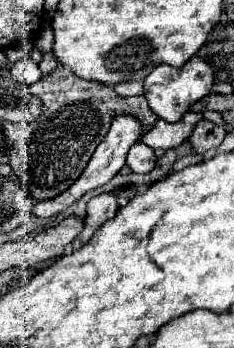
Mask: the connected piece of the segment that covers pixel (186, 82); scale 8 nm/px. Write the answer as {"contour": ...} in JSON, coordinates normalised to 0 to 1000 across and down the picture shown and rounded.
{"contour":[[[816,164],[782,193],[731,193],[731,187],[679,187],[620,221],[620,284],[645,307],[645,319],[722,353],[765,348],[765,336],[850,284],[902,267],[910,250],[910,198],[859,170]]]}

